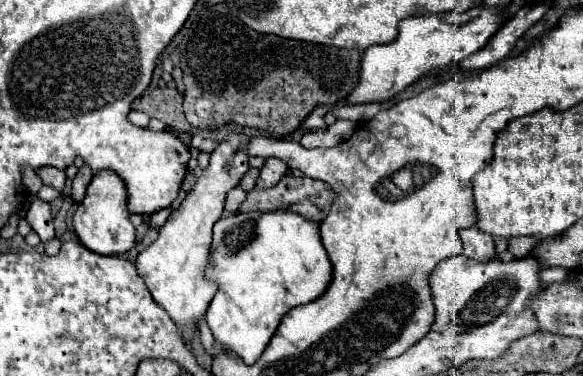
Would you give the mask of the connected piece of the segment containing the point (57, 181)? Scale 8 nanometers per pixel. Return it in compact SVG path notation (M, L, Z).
M40 167L36 173L38 173L38 177L42 179L44 185L54 187L56 191L62 191L64 189L64 181L66 181L64 171L60 171L56 167Z

